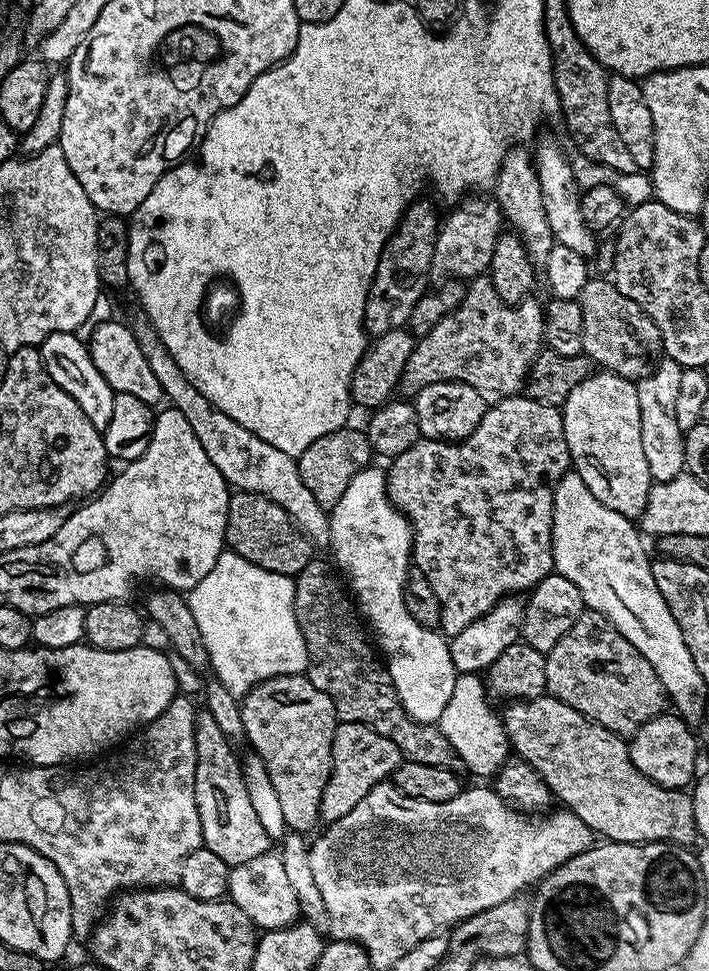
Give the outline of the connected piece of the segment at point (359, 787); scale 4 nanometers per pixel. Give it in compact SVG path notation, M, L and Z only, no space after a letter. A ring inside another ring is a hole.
M337 723L332 739L332 773L322 794L320 820L329 825L342 818L342 814L350 814L350 810L377 784L385 783L401 763L398 746L394 746L388 736L378 734L366 724Z

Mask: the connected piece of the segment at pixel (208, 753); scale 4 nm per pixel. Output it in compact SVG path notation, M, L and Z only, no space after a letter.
M201 711L196 717L196 801L198 802L198 818L202 822L202 844L210 849L222 862L230 866L250 862L250 858L258 858L269 851L270 841L262 822L258 822L258 814L254 814L254 805L250 802L250 794L246 790L244 769L241 757L236 757L237 750L221 727L214 722L208 711Z

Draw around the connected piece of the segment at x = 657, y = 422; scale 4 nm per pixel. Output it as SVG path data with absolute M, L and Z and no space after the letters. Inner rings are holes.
M667 358L661 359L656 365L658 365L657 368L653 367L648 375L636 380L635 386L638 390L638 406L642 418L642 450L646 453L646 466L650 466L653 481L659 482L661 480L673 480L685 471L684 437L686 432L685 429L678 426L678 418L674 418L674 406L678 402L678 386L682 382L684 369L678 362Z

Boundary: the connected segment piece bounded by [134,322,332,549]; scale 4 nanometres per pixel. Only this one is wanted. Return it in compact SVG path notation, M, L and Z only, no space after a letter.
M141 322L134 328L138 338L138 346L142 346L142 354L146 354L146 362L150 362L150 370L158 378L158 386L162 386L164 400L171 407L182 410L186 422L190 422L198 442L202 442L202 450L210 457L210 462L218 466L222 478L227 480L233 489L241 492L257 492L272 499L286 512L295 528L317 549L327 549L332 542L330 534L330 516L318 502L314 502L314 494L306 490L306 482L302 482L296 460L290 454L282 454L268 440L258 438L246 426L234 422L230 414L222 414L196 389L194 382L182 374L178 362L166 350L162 338L153 330L151 324Z

